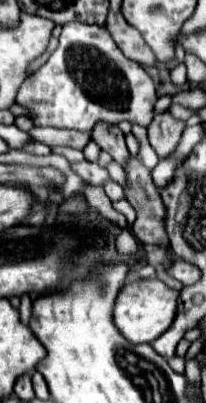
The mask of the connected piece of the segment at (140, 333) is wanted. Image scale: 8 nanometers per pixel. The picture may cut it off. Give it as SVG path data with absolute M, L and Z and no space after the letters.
M135 280L125 284L115 300L113 322L125 340L131 344L149 344L159 338L173 322L179 292L165 286L161 280Z

